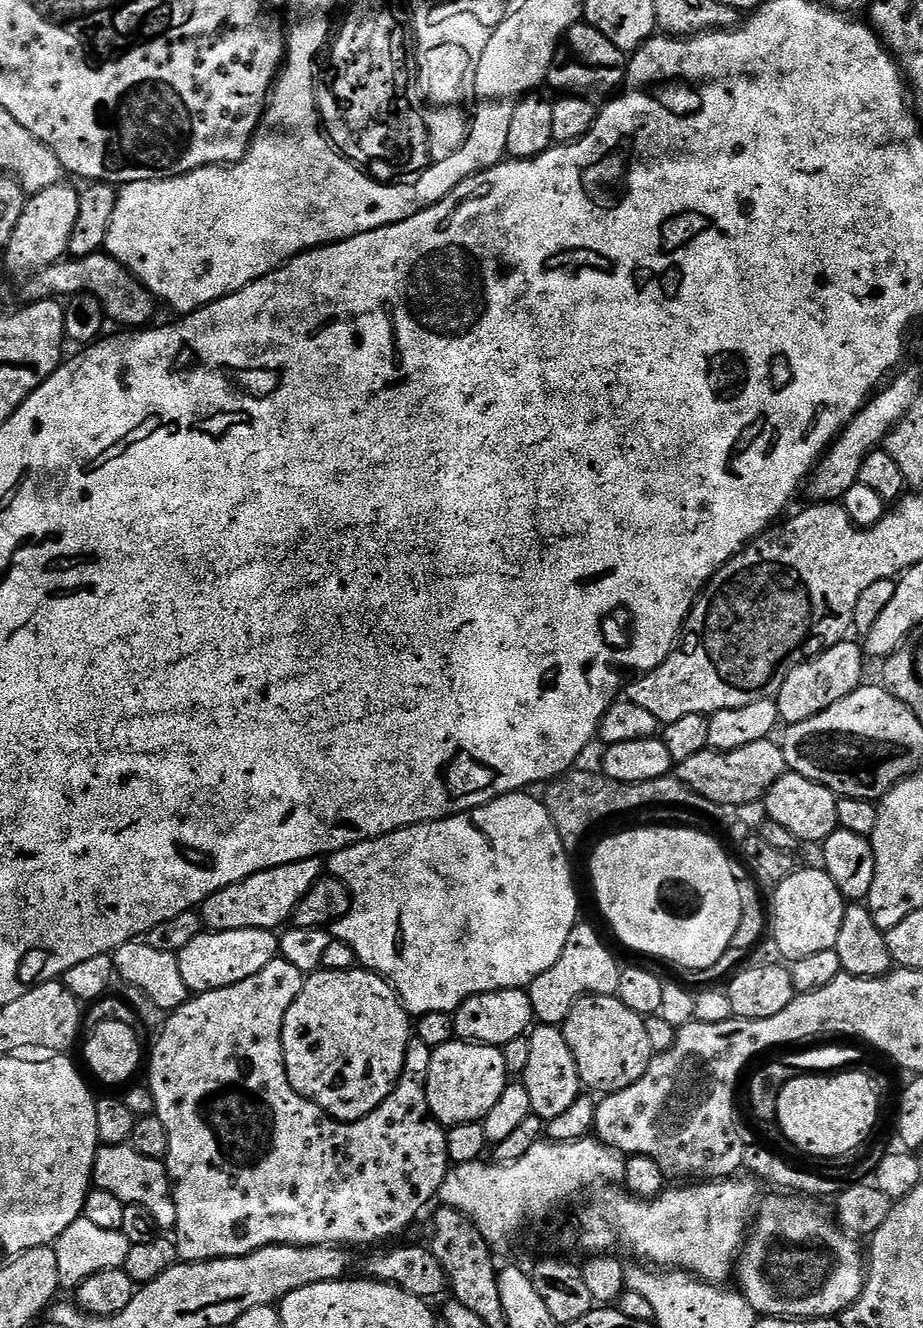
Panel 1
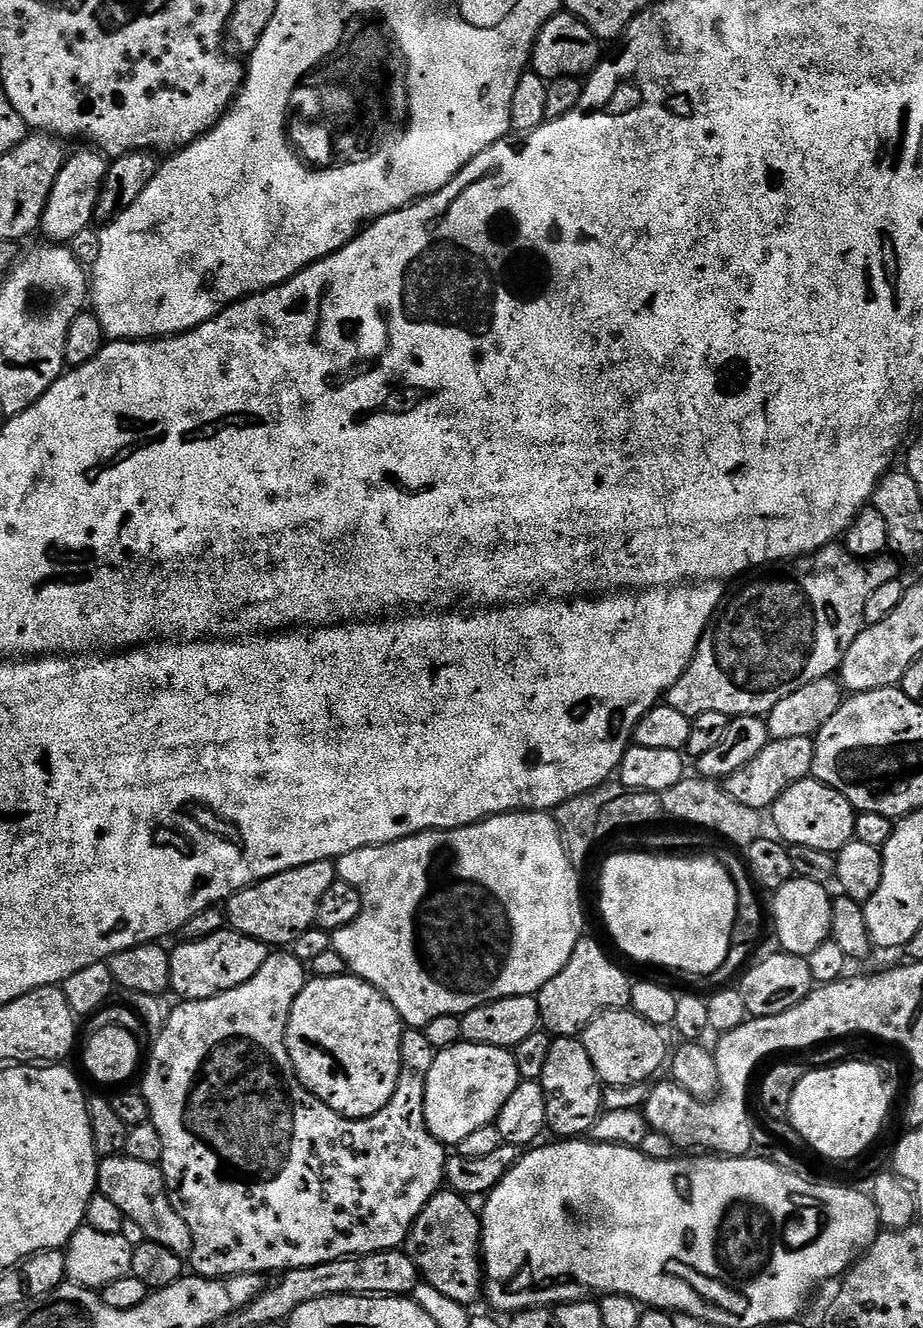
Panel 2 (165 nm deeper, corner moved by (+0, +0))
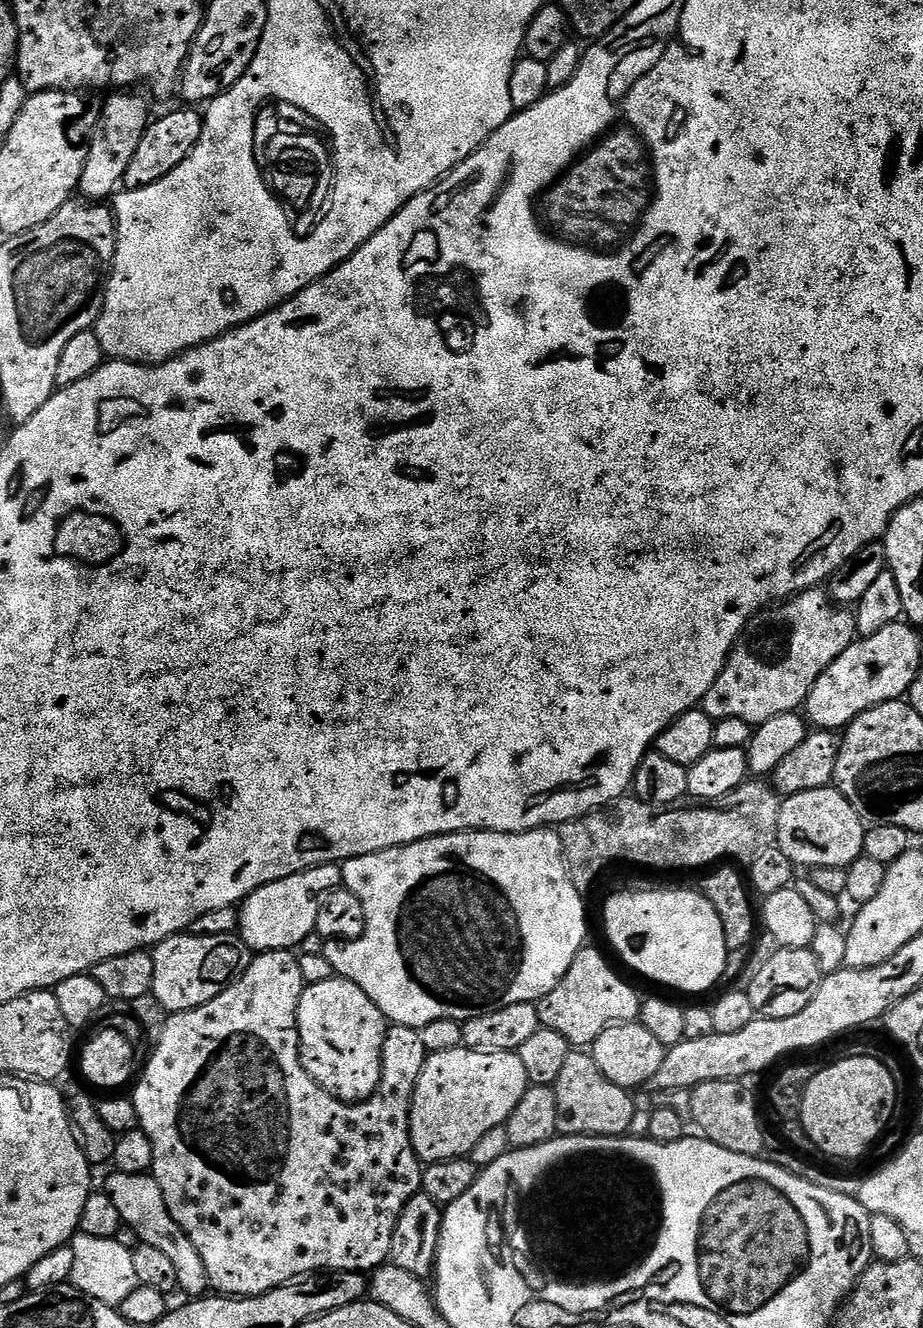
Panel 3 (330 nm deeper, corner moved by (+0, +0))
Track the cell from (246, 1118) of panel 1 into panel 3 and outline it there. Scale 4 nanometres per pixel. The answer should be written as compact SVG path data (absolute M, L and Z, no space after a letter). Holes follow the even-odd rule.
M291 951L262 952L253 955L252 964L246 970L246 974L242 974L229 988L222 990L222 994L218 994L218 998L214 998L202 1006L191 1008L185 1012L171 1013L167 1017L168 1021L165 1022L164 1029L161 1030L160 1037L156 1040L156 1049L153 1050L152 1057L149 1058L148 1065L145 1066L144 1073L140 1076L140 1081L138 1081L139 1076L135 1081L135 1084L137 1083L136 1089L130 1092L130 1099L132 1099L134 1106L138 1110L139 1127L146 1134L146 1138L150 1138L150 1146L154 1146L154 1162L152 1163L150 1175L158 1182L158 1186L162 1190L162 1198L166 1198L166 1210L170 1210L170 1218L174 1218L174 1222L178 1222L178 1226L186 1234L186 1238L190 1238L190 1242L194 1242L194 1250L198 1250L198 1255L202 1257L202 1262L206 1265L206 1274L208 1275L208 1283L211 1291L222 1296L241 1297L266 1294L278 1286L291 1284L297 1278L304 1278L309 1274L319 1273L321 1270L363 1272L365 1274L375 1272L381 1264L385 1263L391 1257L390 1242L394 1238L394 1226L398 1226L398 1218L402 1214L406 1202L410 1202L410 1198L414 1198L417 1192L421 1191L422 1161L418 1158L418 1154L412 1145L412 1099L414 1098L416 1083L422 1074L422 1066L428 1061L430 1053L426 1050L426 1046L422 1046L422 1038L419 1031L414 1028L407 1028L401 1024L389 1027L388 1037L384 1043L382 1078L380 1079L378 1090L368 1100L361 1100L358 1104L345 1104L344 1101L334 1098L329 1092L319 1088L314 1082L314 1078L310 1078L310 1074L306 1074L306 1070L300 1061L300 1035L298 1034L298 1026L296 1025L296 1015L298 1014L298 1006L300 1005L300 999L305 987L302 970L300 969L300 961Z

